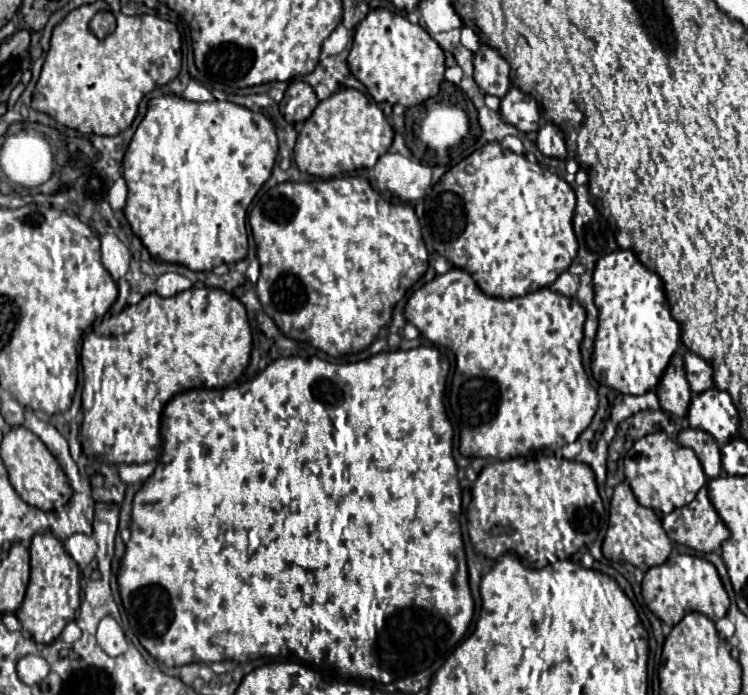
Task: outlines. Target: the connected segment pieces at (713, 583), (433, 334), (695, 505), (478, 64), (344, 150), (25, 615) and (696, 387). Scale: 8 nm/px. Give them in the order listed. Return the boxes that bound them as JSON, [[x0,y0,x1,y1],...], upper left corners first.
[[643,554,729,624],[405,268,599,460],[663,488,731,552],[475,46,511,98],[295,88,393,178],[17,534,81,644],[685,352,715,394]]

